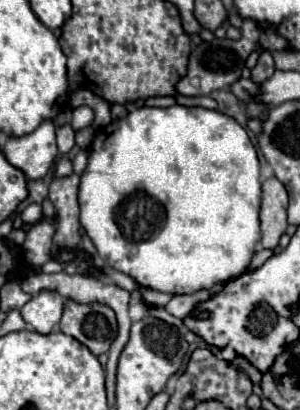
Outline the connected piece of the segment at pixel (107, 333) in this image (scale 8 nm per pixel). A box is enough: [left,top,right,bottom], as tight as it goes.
[59,301,119,355]

